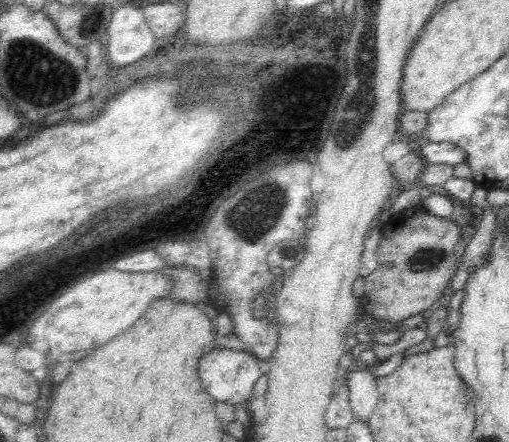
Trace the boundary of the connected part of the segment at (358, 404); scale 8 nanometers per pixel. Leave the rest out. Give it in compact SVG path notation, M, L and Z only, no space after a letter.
M355 370L345 375L348 378L350 408L353 421L365 421L368 424L380 397L377 394L375 378L369 371Z

